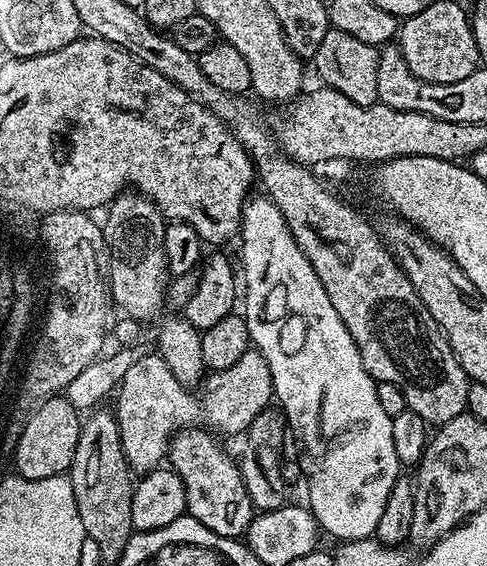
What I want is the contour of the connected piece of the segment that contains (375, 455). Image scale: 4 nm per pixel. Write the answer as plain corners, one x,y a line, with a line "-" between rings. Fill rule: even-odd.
252,195
243,205
241,315
249,326
252,345
269,362
271,391
277,404
279,400
286,427
303,447
299,464
307,475
306,503
311,513
320,529
336,536
336,541
365,540
374,537
389,490
393,490
393,482
401,474
397,450
393,447
393,422
377,399
377,381
365,370
361,350
357,350
357,342
345,330
345,322
341,322
337,310
333,310
333,302
329,302
317,270
309,266
309,258
297,246
281,210
266,195
258,195

